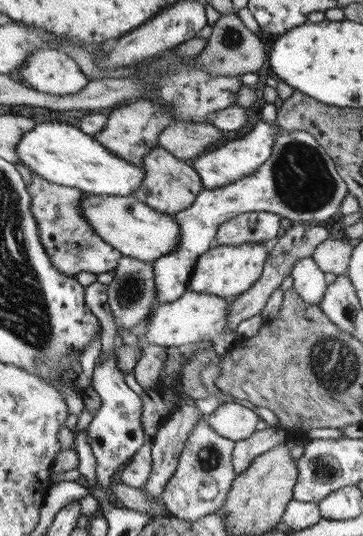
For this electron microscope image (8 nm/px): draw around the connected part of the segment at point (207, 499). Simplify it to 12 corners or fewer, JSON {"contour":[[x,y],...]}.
{"contour":[[203,415],[160,499],[170,515],[219,511],[235,442]]}

